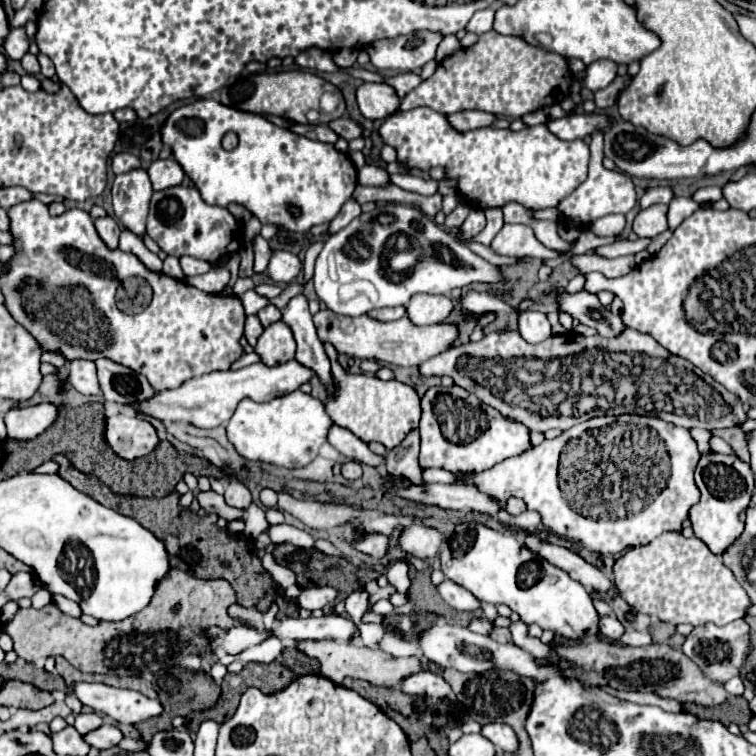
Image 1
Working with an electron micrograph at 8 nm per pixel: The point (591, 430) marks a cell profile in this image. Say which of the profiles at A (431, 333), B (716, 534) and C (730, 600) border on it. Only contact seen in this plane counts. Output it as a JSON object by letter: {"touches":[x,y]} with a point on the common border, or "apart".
{"A":"apart","B":{"touches":[696,486]},"C":{"touches":[648,541]}}

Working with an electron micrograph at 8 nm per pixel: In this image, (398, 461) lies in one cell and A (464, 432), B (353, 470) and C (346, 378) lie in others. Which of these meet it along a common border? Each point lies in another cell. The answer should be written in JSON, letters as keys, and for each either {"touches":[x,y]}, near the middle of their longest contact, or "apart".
{"A":{"touches":[419,447]},"B":"apart","C":{"touches":[403,438]}}

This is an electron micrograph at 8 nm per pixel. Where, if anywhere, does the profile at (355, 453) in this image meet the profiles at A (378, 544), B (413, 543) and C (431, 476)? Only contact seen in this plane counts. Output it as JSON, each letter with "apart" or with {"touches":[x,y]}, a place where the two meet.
{"A":"apart","B":"apart","C":"apart"}

